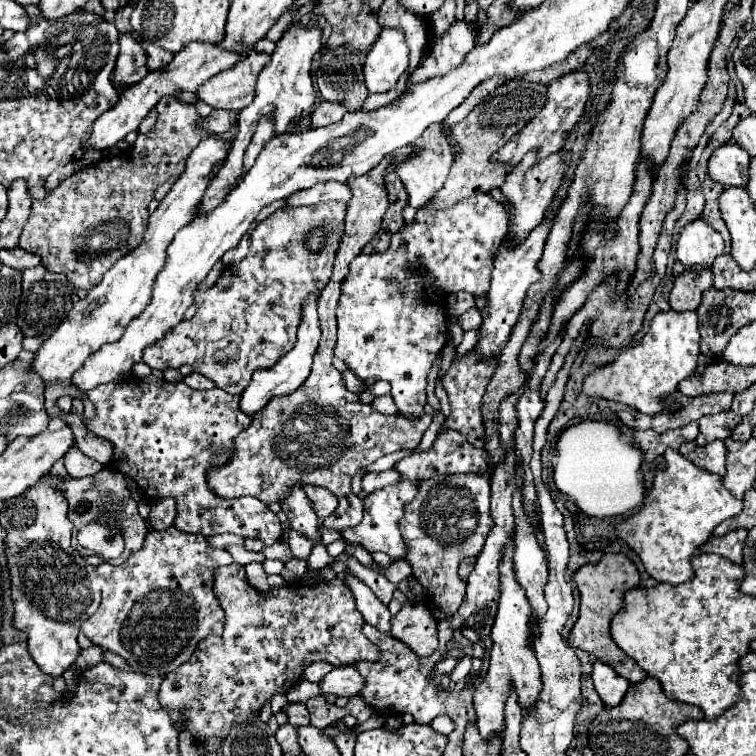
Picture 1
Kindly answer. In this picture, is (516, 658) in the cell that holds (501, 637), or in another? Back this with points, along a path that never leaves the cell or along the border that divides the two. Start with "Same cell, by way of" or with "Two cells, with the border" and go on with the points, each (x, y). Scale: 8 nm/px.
Same cell, by way of (508, 648)

